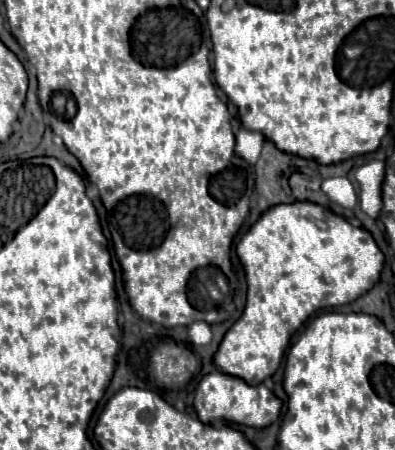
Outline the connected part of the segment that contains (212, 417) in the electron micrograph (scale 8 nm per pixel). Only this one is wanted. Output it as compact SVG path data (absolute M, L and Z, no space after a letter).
M213 371L207 373L197 391L195 391L195 401L193 407L197 411L197 417L203 423L237 423L237 425L251 425L251 427L267 427L271 425L283 407L283 401L275 397L271 389L267 389L263 383L259 385L247 385L243 379L227 375L223 371Z

